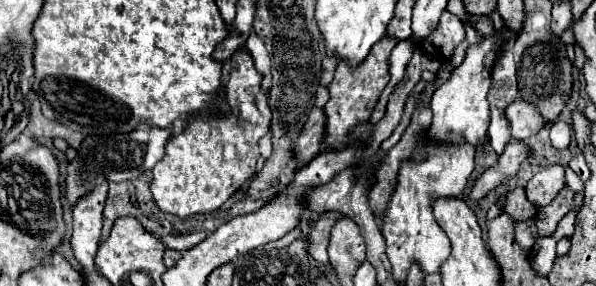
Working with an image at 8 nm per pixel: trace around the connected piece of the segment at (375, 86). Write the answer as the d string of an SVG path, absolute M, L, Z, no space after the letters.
M388 35L382 37L372 47L372 53L360 65L356 65L356 69L352 69L350 65L344 65L344 61L338 61L334 81L328 85L328 89L330 89L330 101L324 105L324 111L328 115L328 125L326 125L328 133L326 133L326 139L324 139L326 147L342 149L346 145L346 141L348 141L350 129L356 127L360 121L368 121L370 119L370 113L372 113L374 105L378 103L380 93L384 91L384 87L390 81L388 59L390 59L392 49L398 43L400 43L398 37L388 37Z

